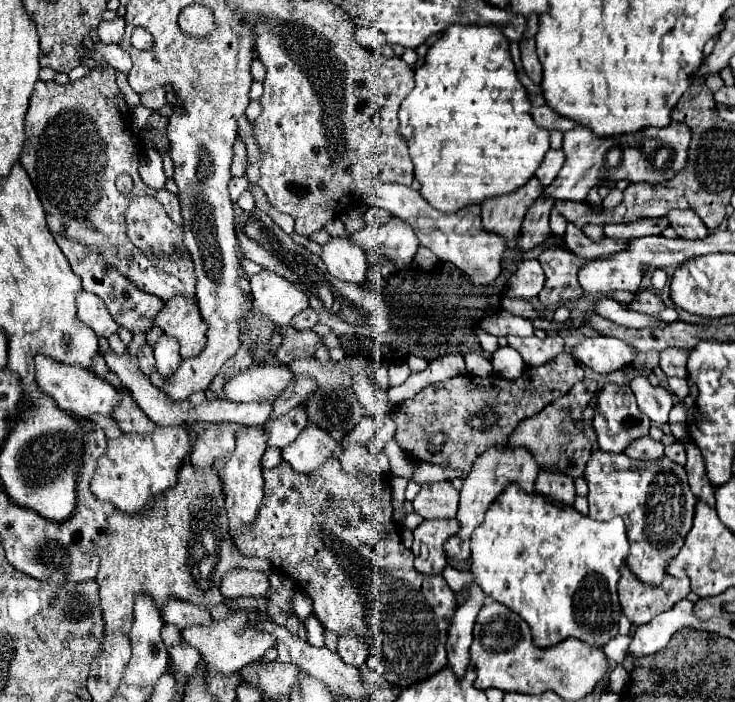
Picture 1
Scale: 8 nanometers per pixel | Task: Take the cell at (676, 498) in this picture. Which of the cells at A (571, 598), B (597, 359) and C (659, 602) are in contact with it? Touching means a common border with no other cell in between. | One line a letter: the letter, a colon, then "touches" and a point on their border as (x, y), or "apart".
A: touches (625, 530)
B: apart
C: touches (641, 580)

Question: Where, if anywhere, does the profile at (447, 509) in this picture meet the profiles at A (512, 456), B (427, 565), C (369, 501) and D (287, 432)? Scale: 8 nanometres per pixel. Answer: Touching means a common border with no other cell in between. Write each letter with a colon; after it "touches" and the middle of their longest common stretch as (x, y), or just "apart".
A: touches (458, 504)
B: touches (440, 518)
C: apart
D: apart

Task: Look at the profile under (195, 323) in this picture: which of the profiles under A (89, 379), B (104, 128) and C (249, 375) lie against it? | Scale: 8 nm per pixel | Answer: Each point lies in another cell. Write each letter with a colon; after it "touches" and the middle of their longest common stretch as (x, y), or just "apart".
A: apart
B: touches (181, 296)
C: apart

